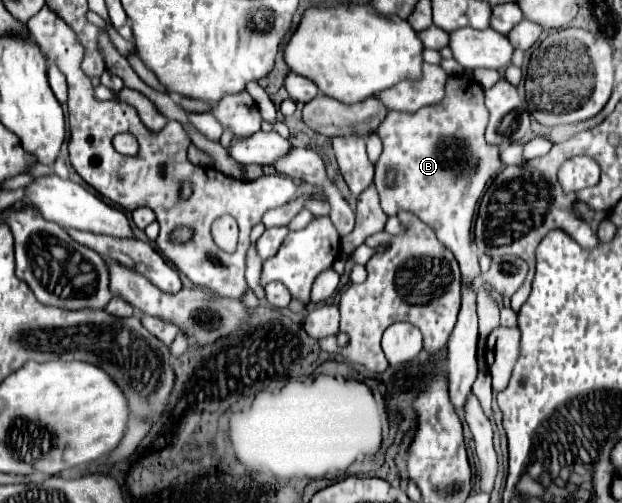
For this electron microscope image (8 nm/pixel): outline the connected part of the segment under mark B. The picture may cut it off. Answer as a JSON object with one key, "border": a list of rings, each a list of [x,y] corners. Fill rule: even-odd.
{"border":[[[472,76],[450,78],[446,102],[426,106],[416,112],[390,112],[386,122],[378,128],[384,150],[376,162],[374,184],[380,194],[380,206],[388,216],[400,208],[416,214],[422,222],[432,226],[438,240],[454,254],[462,270],[462,282],[476,282],[478,254],[472,246],[472,218],[476,202],[482,196],[488,180],[500,168],[500,148],[484,140],[484,126],[488,124],[488,110],[484,106],[484,92]],[[386,170],[398,170],[396,186],[388,188],[384,182]]]}

